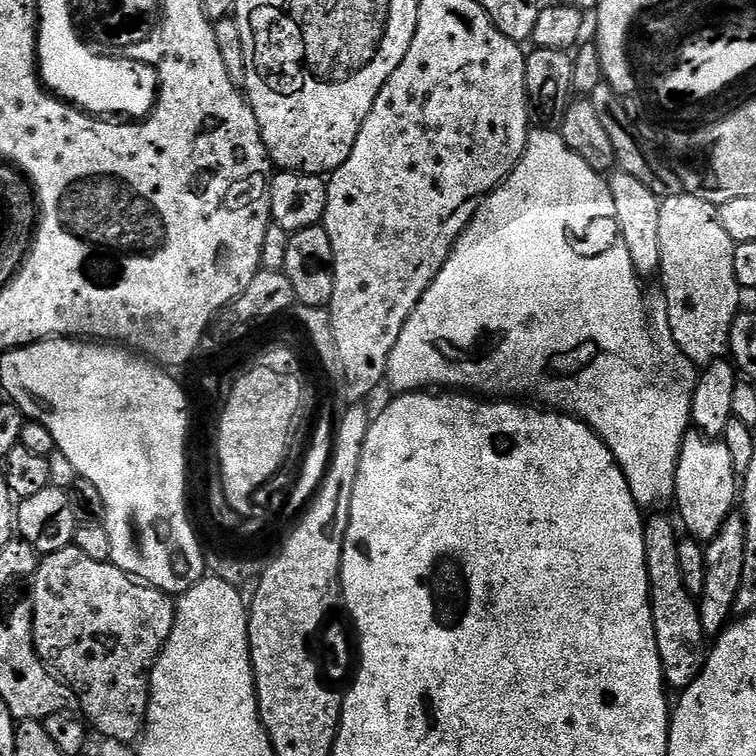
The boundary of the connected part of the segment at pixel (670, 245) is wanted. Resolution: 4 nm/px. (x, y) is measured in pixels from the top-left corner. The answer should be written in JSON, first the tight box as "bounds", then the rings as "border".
{"bounds":[658,194,742,366],"border":[[[695,194],[665,196],[658,214],[662,250],[658,280],[664,283],[668,328],[676,348],[692,366],[707,366],[728,352],[728,332],[741,311],[742,289],[734,278],[735,242],[718,222],[717,205]]]}

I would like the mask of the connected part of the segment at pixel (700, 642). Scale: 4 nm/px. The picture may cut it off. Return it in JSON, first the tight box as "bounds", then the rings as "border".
{"bounds":[644,516,706,689],"border":[[[664,516],[649,519],[644,526],[646,542],[646,570],[652,599],[654,634],[658,642],[658,654],[664,671],[664,682],[669,689],[689,688],[704,669],[706,659],[706,637],[702,630],[702,618],[697,597],[691,596],[683,585],[682,572],[679,570],[677,525]]]}

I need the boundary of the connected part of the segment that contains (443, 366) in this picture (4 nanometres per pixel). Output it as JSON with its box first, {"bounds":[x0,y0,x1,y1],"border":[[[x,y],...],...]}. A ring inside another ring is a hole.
{"bounds":[387,131,698,510],"border":[[[529,131],[528,145],[524,151],[523,158],[516,163],[516,168],[508,175],[507,180],[495,192],[491,192],[484,199],[484,203],[480,205],[480,209],[474,214],[474,218],[468,223],[464,233],[456,240],[456,244],[452,248],[452,253],[446,258],[442,270],[436,275],[434,282],[426,290],[426,294],[422,294],[422,298],[418,302],[416,309],[410,314],[406,326],[402,326],[402,334],[398,334],[398,342],[388,359],[387,383],[389,385],[392,383],[397,388],[395,391],[400,394],[417,390],[436,390],[441,388],[444,390],[471,390],[476,394],[499,394],[504,398],[527,398],[529,401],[535,402],[545,409],[559,410],[567,415],[575,416],[576,419],[583,420],[585,424],[590,425],[603,438],[604,444],[610,450],[610,454],[614,454],[614,458],[618,462],[618,466],[622,470],[622,474],[626,478],[626,482],[630,486],[630,490],[634,494],[637,504],[640,505],[641,509],[648,510],[648,508],[654,507],[655,504],[662,503],[663,500],[671,501],[676,495],[676,467],[678,466],[678,458],[680,457],[680,447],[684,445],[684,437],[690,428],[692,391],[696,389],[698,372],[692,366],[685,367],[685,372],[675,372],[674,369],[667,368],[664,365],[664,360],[660,357],[660,352],[656,349],[655,342],[652,341],[652,332],[648,329],[648,312],[644,309],[644,292],[640,289],[640,284],[642,284],[641,277],[637,276],[630,262],[630,250],[626,250],[626,242],[622,242],[622,238],[620,237],[618,222],[614,214],[614,198],[608,189],[607,179],[601,173],[594,171],[586,162],[582,162],[582,158],[578,158],[578,154],[574,154],[574,150],[570,150],[570,146],[566,146],[566,142],[560,137],[559,131]]]}

